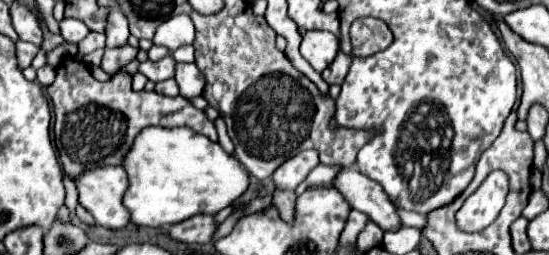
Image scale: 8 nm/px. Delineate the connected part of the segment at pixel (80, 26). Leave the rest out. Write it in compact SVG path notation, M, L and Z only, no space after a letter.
M64 18L60 22L60 30L62 30L62 38L66 42L74 42L78 44L80 40L84 40L88 36L88 26L84 26L84 22L80 20L72 20L72 18Z

